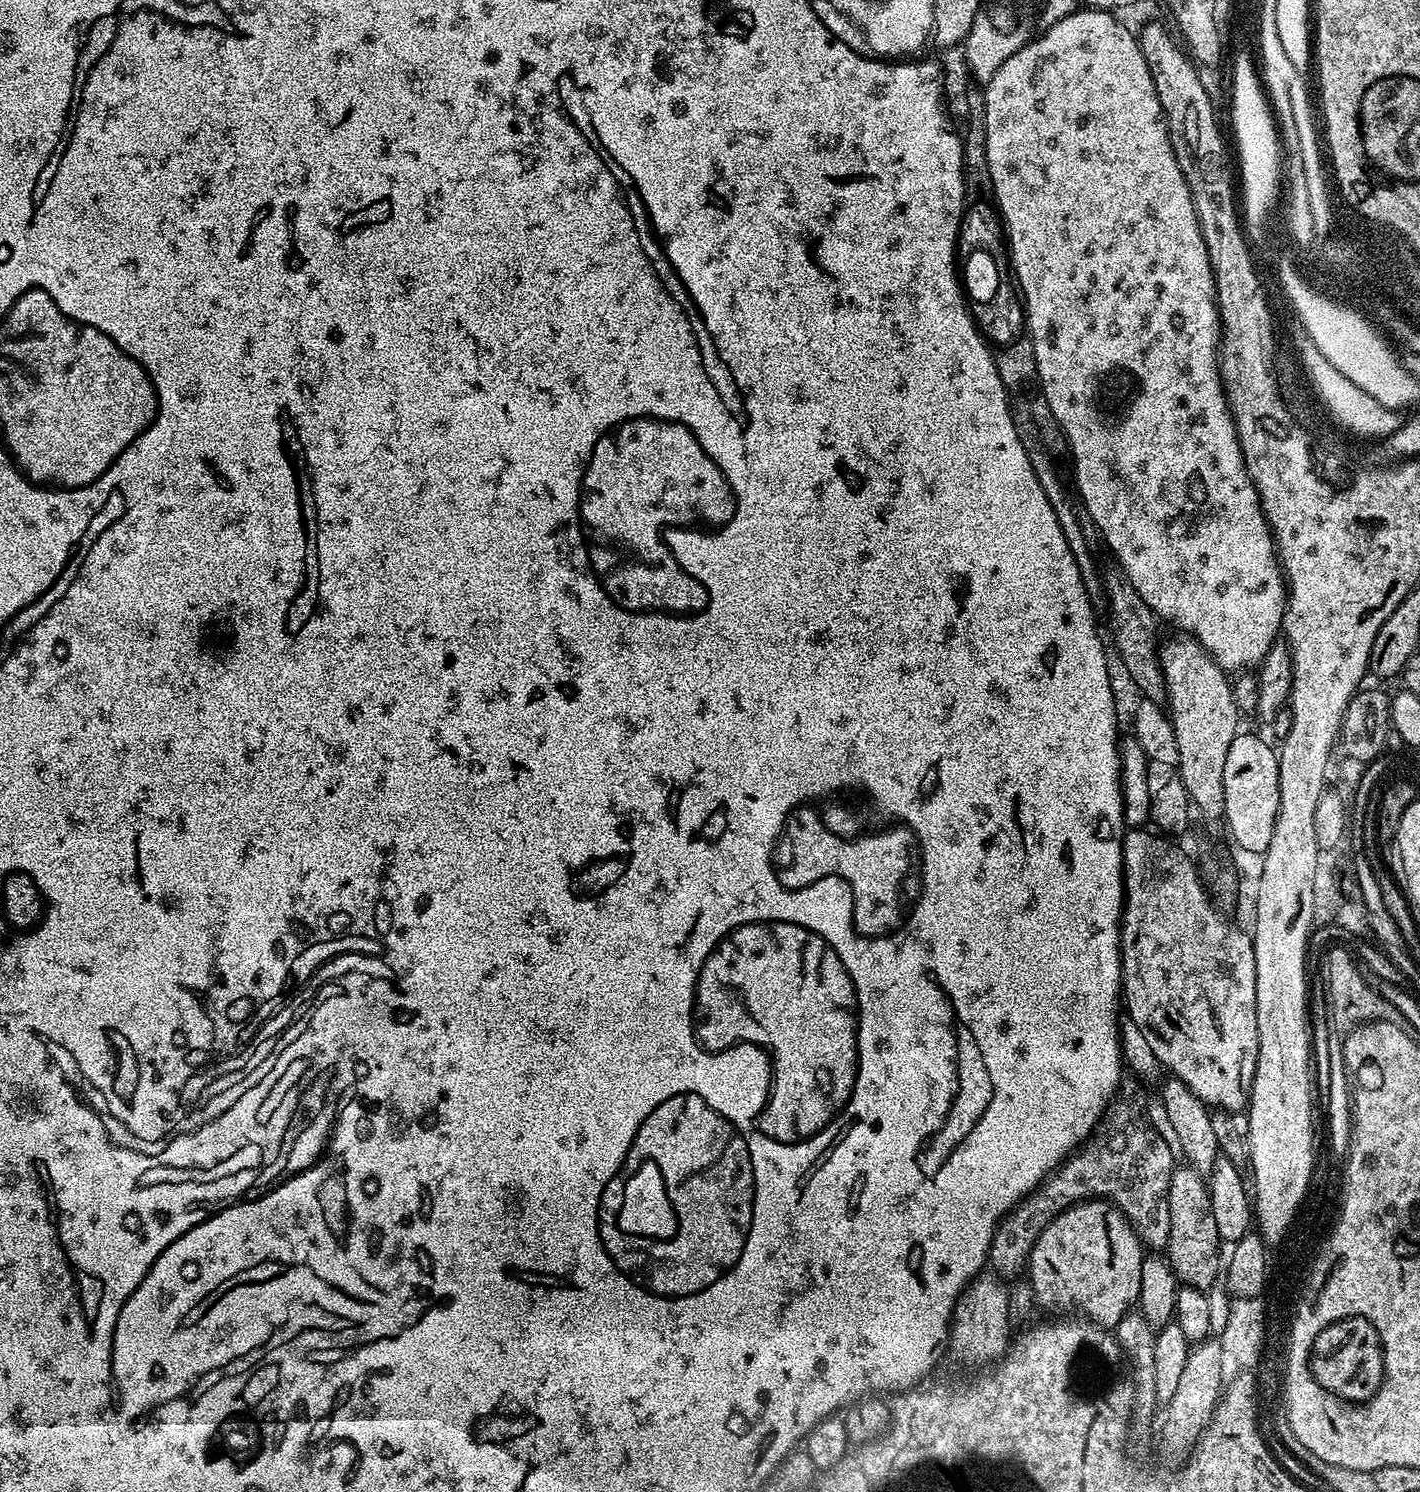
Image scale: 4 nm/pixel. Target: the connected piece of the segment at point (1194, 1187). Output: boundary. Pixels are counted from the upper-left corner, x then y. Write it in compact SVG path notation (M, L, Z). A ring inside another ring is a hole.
M1177 1165L1171 1174L1167 1202L1170 1207L1170 1234L1166 1258L1175 1273L1177 1281L1200 1291L1207 1291L1217 1283L1222 1268L1220 1247L1222 1241L1215 1225L1210 1194L1205 1177L1192 1169L1191 1165Z

